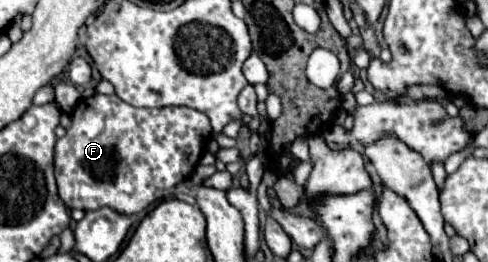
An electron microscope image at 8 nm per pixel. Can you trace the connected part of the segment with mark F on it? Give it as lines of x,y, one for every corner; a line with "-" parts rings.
101,93
81,99
71,111
71,127
55,145
59,195
69,209
109,207
123,215
137,215
153,201
167,199
173,187
193,173
207,135
211,135
209,117
191,107
139,109
117,95

